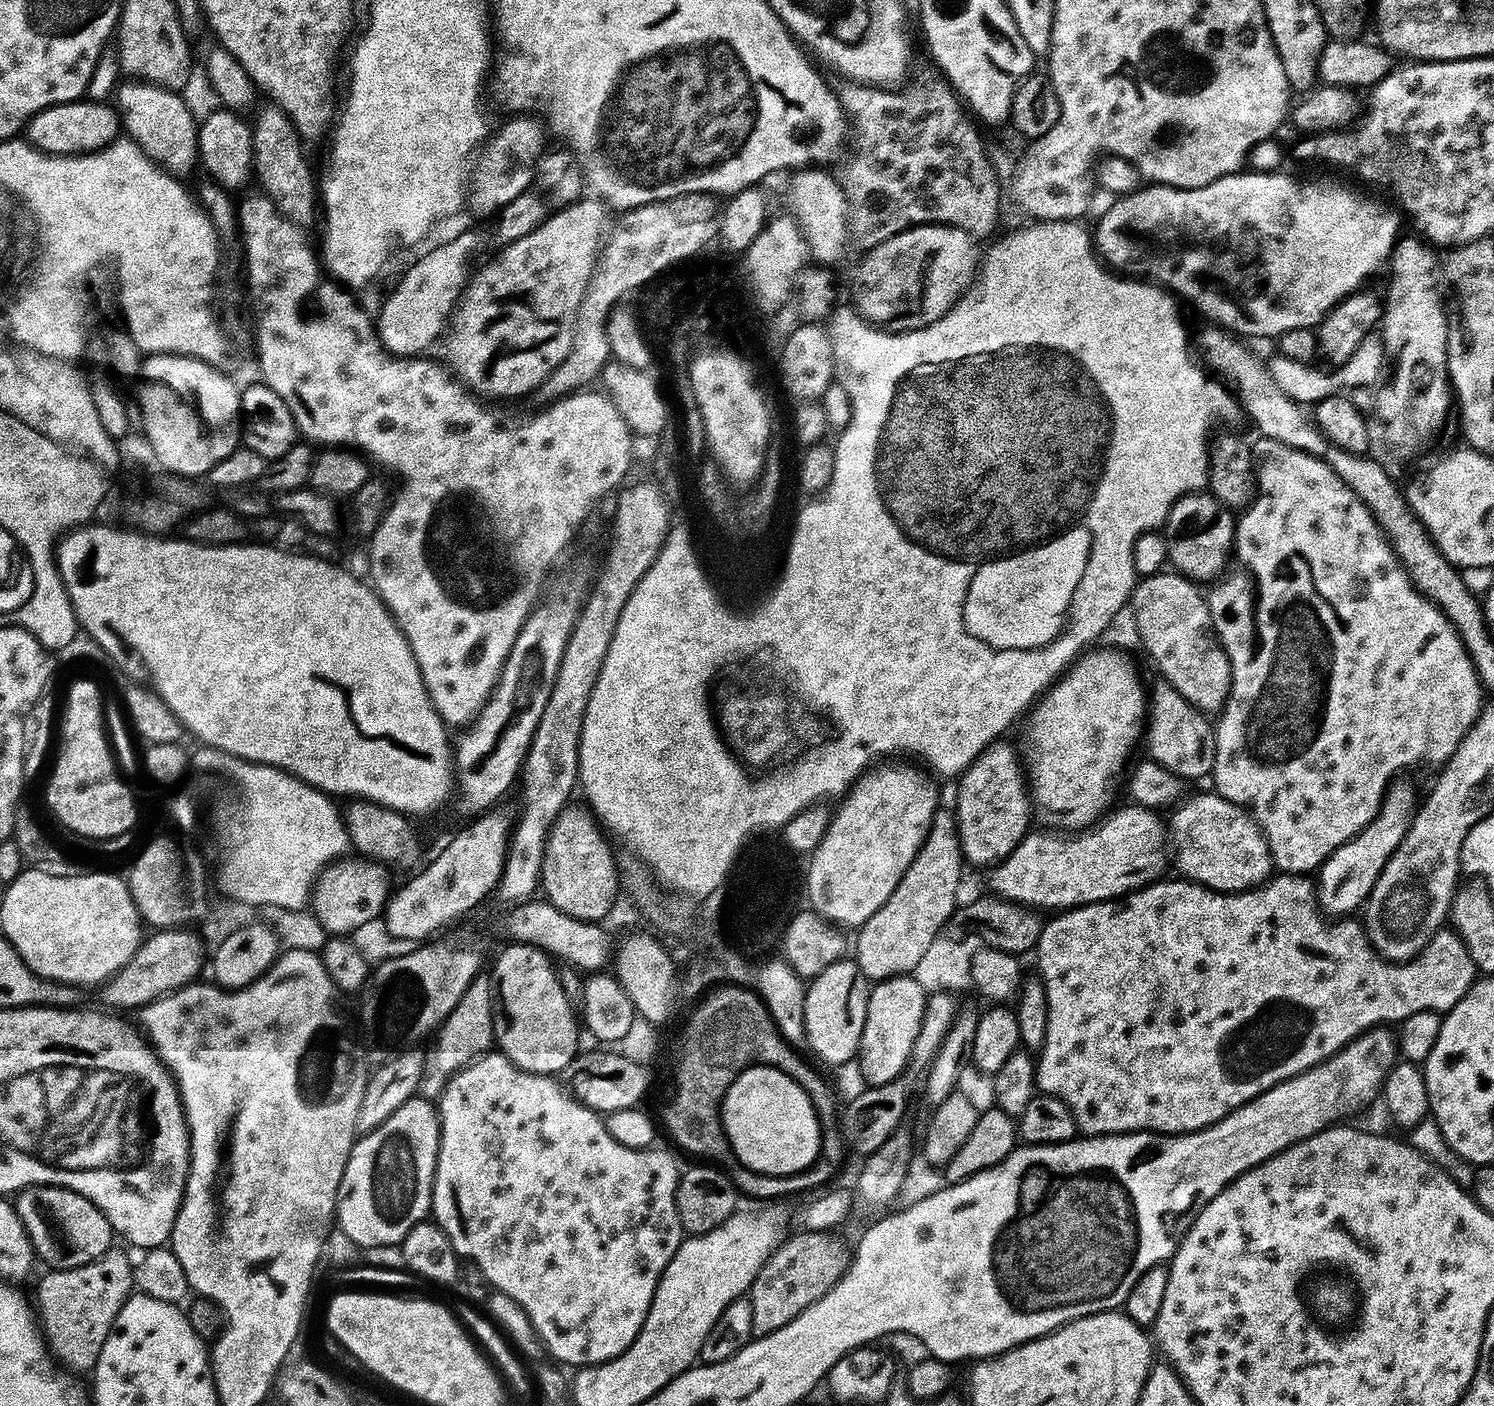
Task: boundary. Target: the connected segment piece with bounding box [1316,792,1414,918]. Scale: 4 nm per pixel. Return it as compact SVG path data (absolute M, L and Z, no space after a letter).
M1404 793L1402 800L1406 804L1391 804L1391 802L1381 804L1380 813L1358 835L1335 848L1320 865L1318 869L1320 884L1318 880L1316 899L1321 913L1332 918L1348 918L1355 913L1352 911L1356 907L1357 911L1367 901L1374 882L1392 857L1392 851L1399 846L1406 830L1412 825L1414 808L1413 805L1408 805L1412 800L1411 794Z

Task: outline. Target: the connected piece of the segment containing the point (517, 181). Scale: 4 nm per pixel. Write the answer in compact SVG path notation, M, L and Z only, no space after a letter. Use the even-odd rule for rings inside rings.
M516 114L511 118L513 120L506 121L497 136L495 133L487 141L478 168L474 170L470 186L470 208L480 216L495 217L508 203L514 202L514 198L529 191L540 167L540 157L546 152L546 128L543 123L540 125L532 114Z

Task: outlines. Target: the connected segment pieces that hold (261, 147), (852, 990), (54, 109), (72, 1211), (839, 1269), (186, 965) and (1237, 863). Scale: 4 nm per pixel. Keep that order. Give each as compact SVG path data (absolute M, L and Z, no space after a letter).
M271 102L265 105L265 108L255 109L256 121L252 120L250 124L255 179L260 179L261 184L266 187L263 189L272 197L281 216L301 226L309 226L315 220L317 223L318 180L317 177L316 180L312 177L312 168L304 157L304 148L300 145L301 137L282 109Z
M848 958L836 960L822 974L811 977L804 994L804 1034L807 1047L812 1047L821 1065L844 1064L859 1053L869 991L870 982Z
M81 98L70 104L50 106L34 114L26 125L27 132L27 143L38 152L46 152L50 156L82 156L85 152L107 148L121 135L122 125L115 107Z
M42 1184L39 1188L24 1189L14 1203L32 1248L49 1269L84 1266L113 1247L114 1233L102 1210L74 1190Z
M800 1230L797 1236L789 1235L764 1263L746 1296L754 1314L753 1337L772 1336L774 1330L798 1318L802 1310L818 1302L818 1298L827 1294L844 1277L850 1263L850 1248L832 1235L836 1234Z
M181 926L179 928L162 928L153 931L152 937L141 939L138 950L130 958L130 962L126 962L126 966L122 966L112 979L103 985L104 1000L108 1004L113 1004L116 1008L133 1008L139 1010L145 1008L150 1002L154 1002L158 998L162 998L166 994L176 992L180 988L184 988L187 984L193 983L197 979L196 968L192 965L192 955L202 947L201 941L198 939L197 933L191 932L191 927Z
M1212 790L1186 800L1172 816L1172 840L1176 843L1176 864L1180 867L1181 877L1203 884L1205 888L1213 888L1216 892L1246 892L1257 884L1265 883L1273 875L1274 865L1268 841L1247 808L1230 803Z

